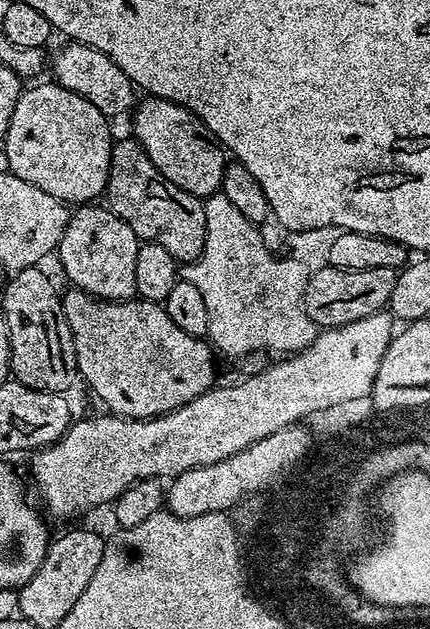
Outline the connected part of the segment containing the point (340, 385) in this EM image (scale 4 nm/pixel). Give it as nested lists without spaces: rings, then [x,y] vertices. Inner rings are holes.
[[[383,311],[340,328],[325,328],[308,348],[287,358],[280,358],[277,364],[270,365],[265,372],[241,384],[232,384],[229,388],[213,386],[181,408],[167,412],[165,416],[154,416],[150,420],[129,420],[127,416],[103,414],[77,419],[68,427],[61,440],[49,448],[39,449],[31,457],[32,476],[48,507],[47,515],[68,520],[87,508],[96,508],[99,504],[111,505],[134,482],[151,476],[174,478],[191,468],[222,462],[222,458],[230,458],[230,454],[238,454],[238,450],[246,450],[246,446],[262,438],[270,438],[270,434],[278,430],[307,421],[306,413],[312,412],[312,408],[324,408],[324,404],[336,404],[336,400],[348,400],[348,396],[357,397],[360,392],[371,397],[378,366],[382,366],[382,358],[394,335],[392,324],[393,317]]]

